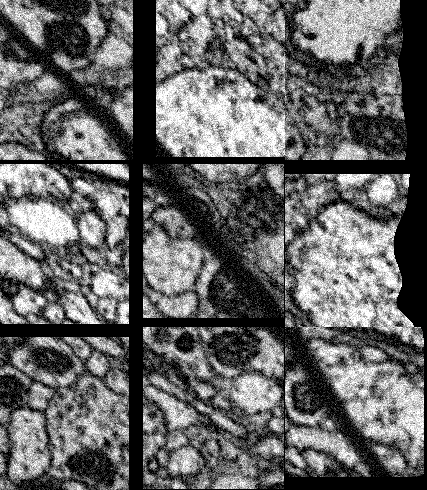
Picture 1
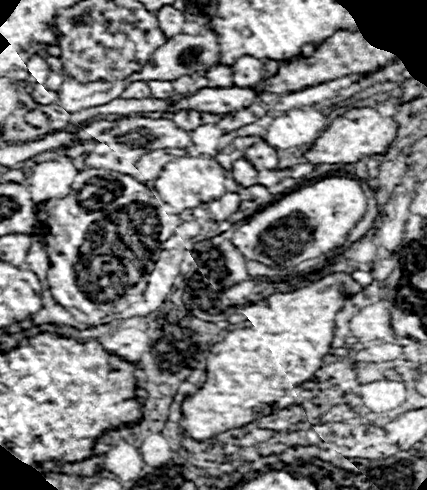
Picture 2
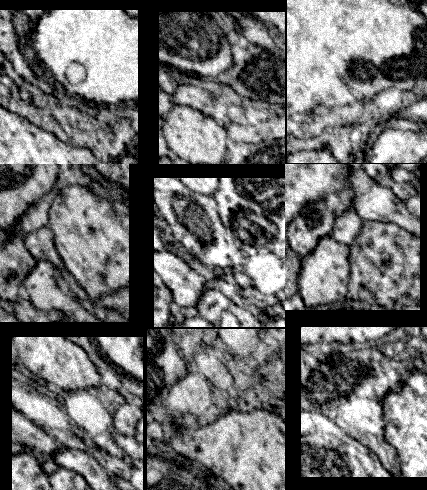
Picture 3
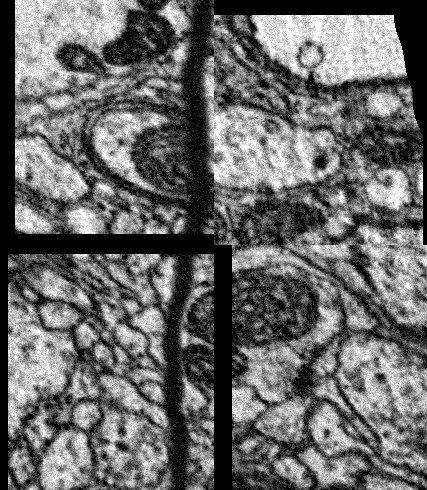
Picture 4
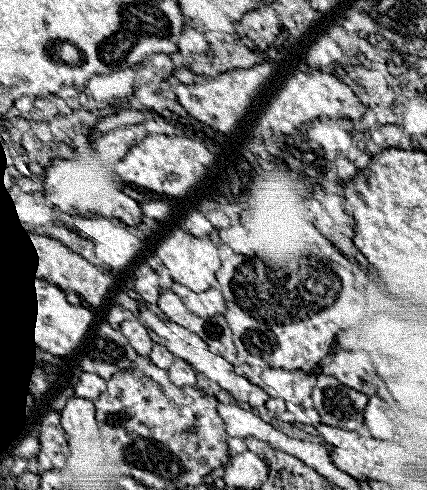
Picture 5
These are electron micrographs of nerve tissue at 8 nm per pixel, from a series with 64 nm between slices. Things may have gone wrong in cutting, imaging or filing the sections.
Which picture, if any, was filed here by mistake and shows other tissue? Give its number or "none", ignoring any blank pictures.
none

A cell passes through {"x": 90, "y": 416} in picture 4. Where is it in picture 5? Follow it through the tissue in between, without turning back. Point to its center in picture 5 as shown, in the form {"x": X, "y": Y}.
{"x": 90, "y": 386}

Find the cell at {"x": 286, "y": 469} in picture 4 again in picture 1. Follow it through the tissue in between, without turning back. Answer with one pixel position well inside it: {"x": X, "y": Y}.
{"x": 318, "y": 462}

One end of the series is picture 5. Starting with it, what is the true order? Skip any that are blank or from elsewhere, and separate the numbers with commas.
5, 1, 2, 3, 4

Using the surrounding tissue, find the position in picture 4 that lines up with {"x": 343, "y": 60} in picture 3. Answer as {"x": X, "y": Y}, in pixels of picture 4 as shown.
{"x": 46, "y": 48}

